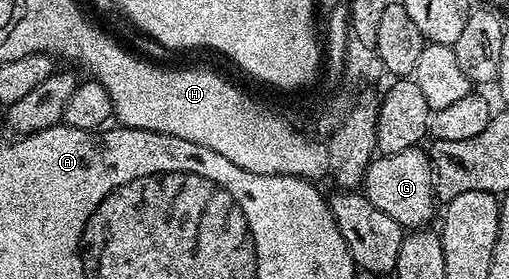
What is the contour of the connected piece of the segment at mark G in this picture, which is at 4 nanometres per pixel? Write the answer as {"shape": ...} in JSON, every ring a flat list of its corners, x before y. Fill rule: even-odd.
{"shape":[[420,147,373,157,364,173,362,192,378,211,386,211,390,219,408,231,427,226,428,220,438,213,438,198,432,192,432,162]]}

